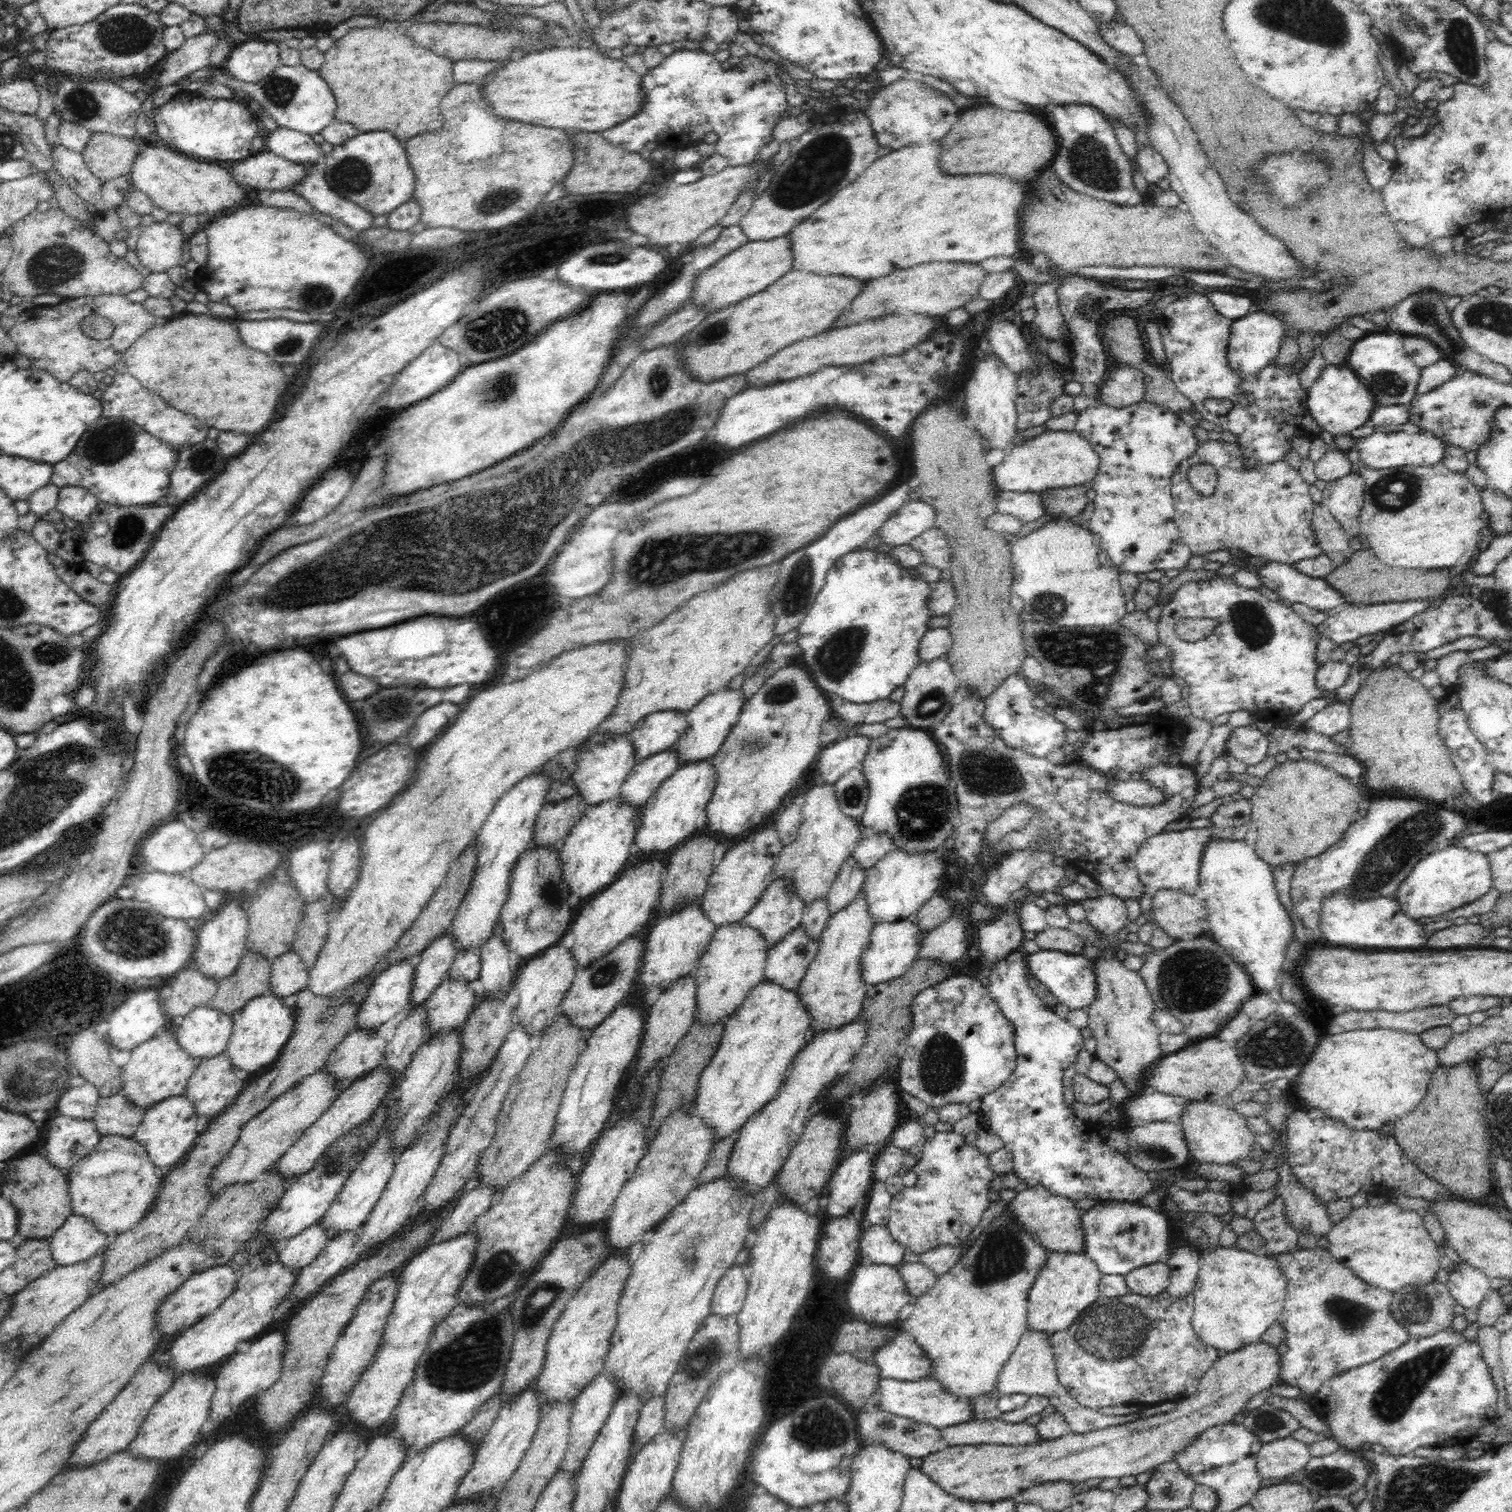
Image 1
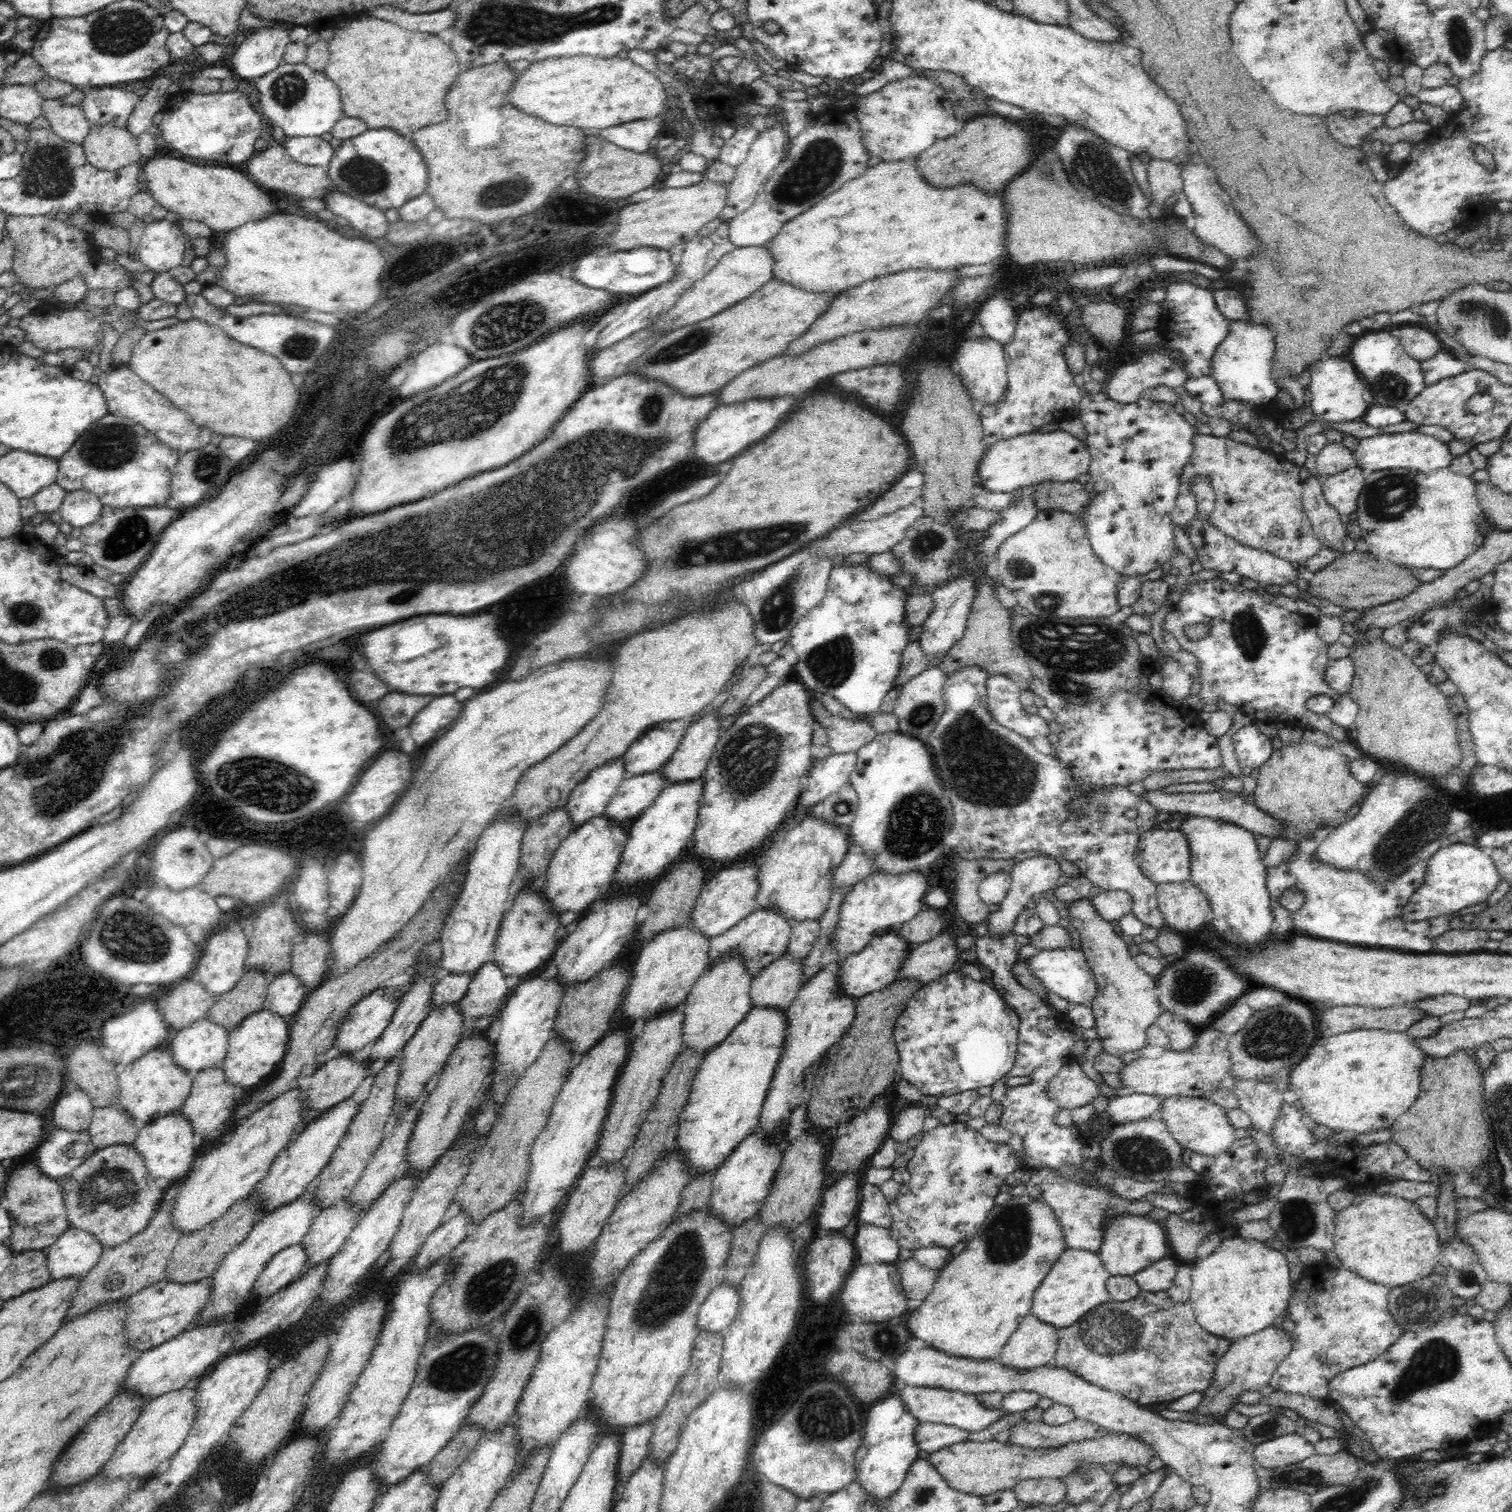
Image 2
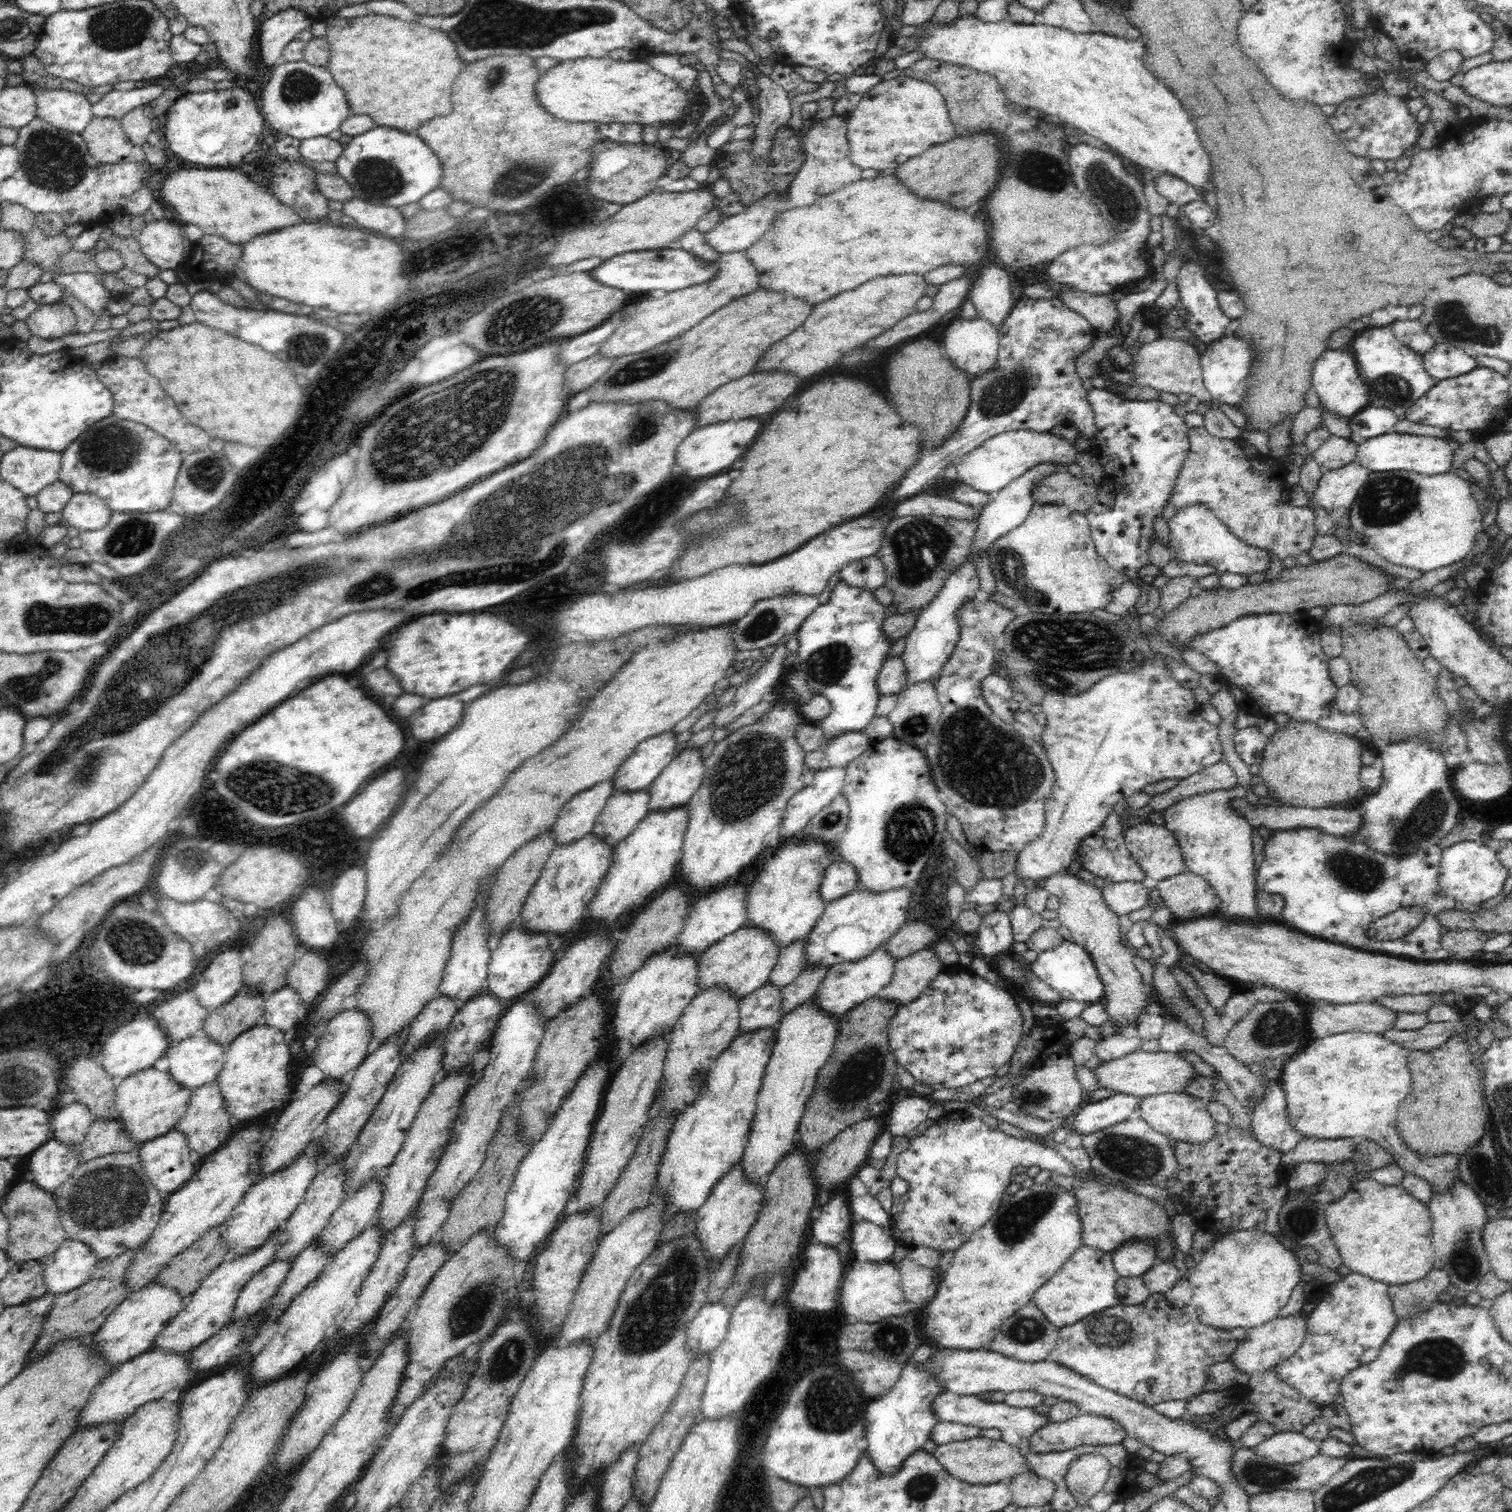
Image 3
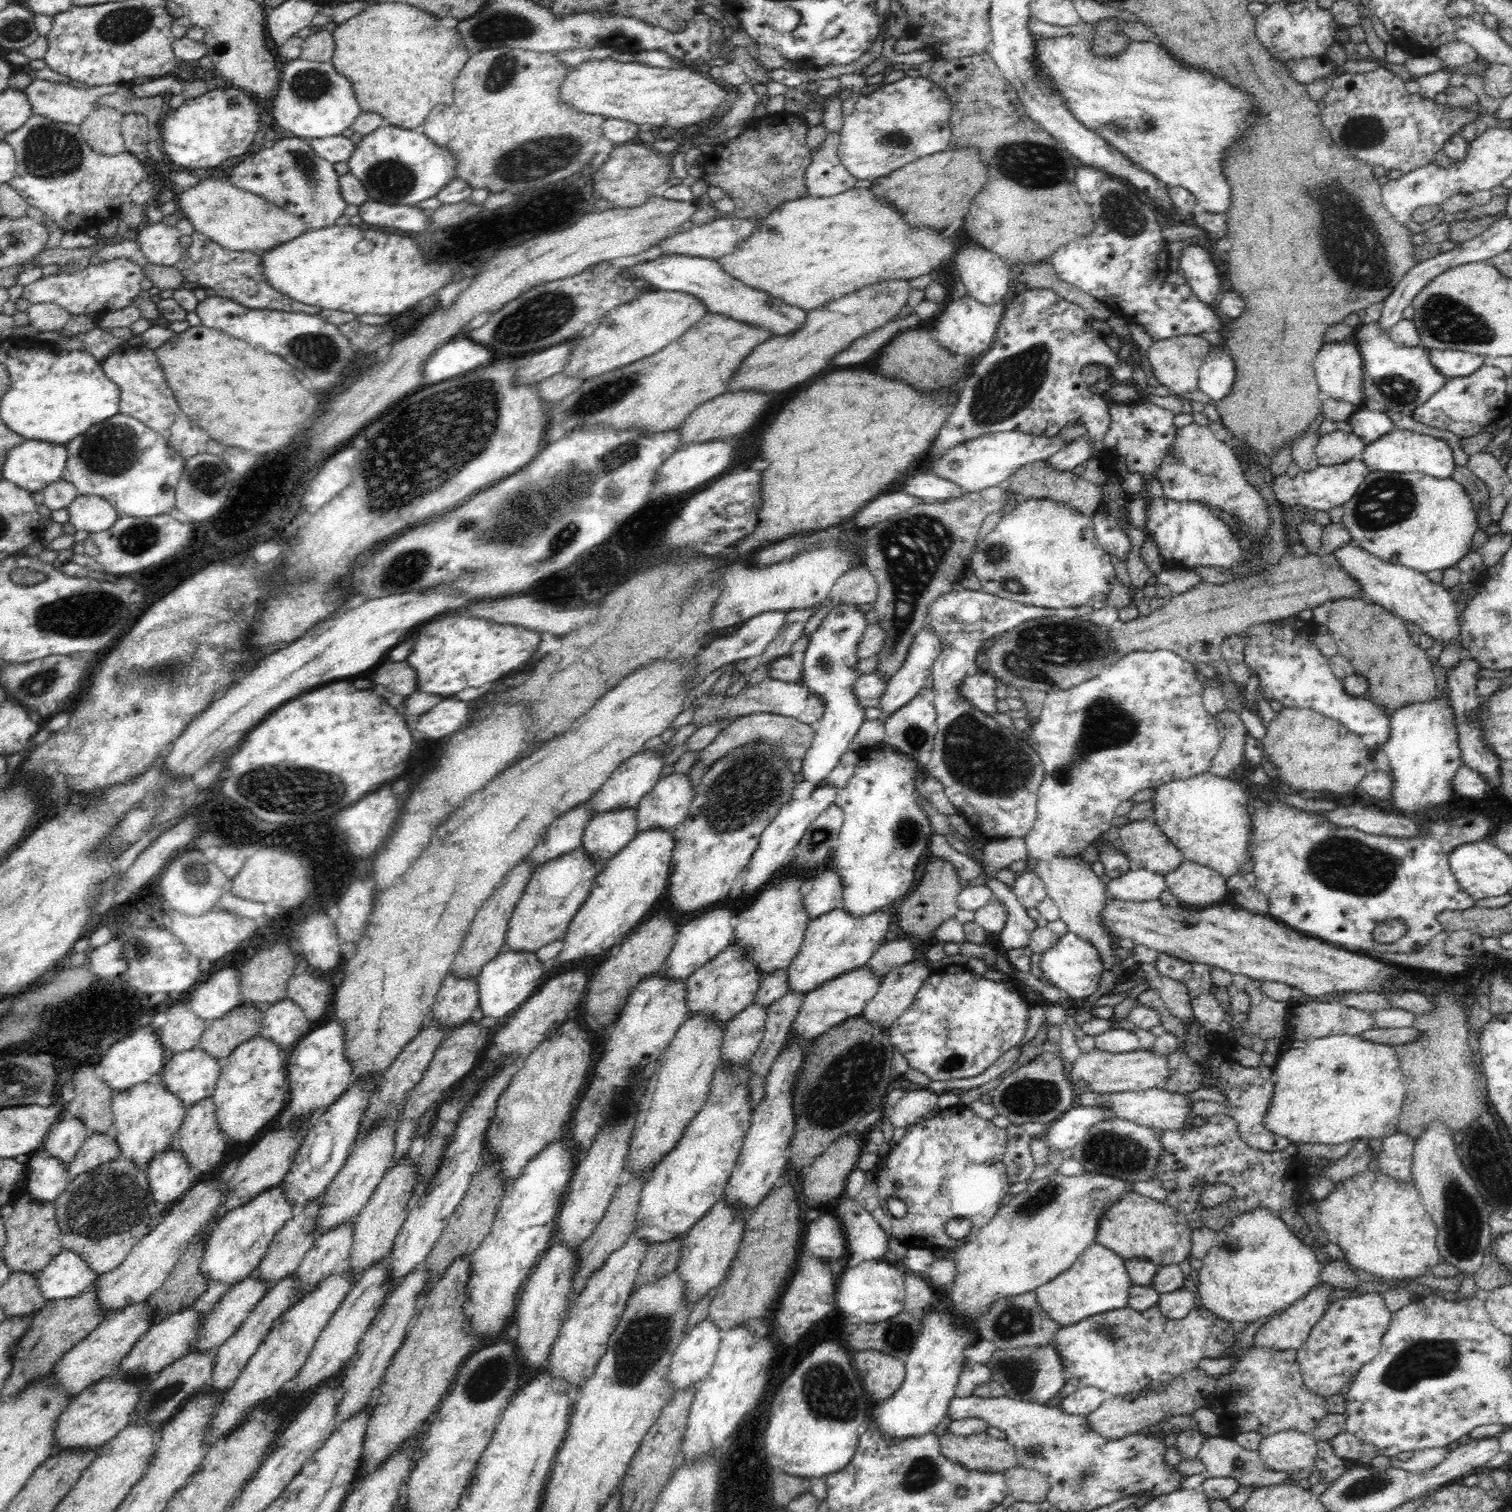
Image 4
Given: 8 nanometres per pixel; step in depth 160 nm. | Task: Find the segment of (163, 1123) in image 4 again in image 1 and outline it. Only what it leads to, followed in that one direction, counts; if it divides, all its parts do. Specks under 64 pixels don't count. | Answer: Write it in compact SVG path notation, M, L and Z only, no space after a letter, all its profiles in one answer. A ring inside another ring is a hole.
M169 1025L158 1035L141 1042L132 1052L129 1061L122 1068L123 1086L121 1092L139 1109L146 1110L157 1102L176 1095L182 1095L190 1075L196 1070L196 1060L180 1048Z

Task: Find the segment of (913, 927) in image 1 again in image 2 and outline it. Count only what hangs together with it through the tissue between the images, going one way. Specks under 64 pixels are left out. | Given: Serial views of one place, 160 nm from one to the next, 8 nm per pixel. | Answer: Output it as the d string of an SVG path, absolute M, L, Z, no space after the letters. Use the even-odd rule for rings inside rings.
M882 934L876 936L860 952L848 955L840 963L840 989L856 999L862 998L875 990L880 990L898 978L898 972L908 956L909 945L896 934Z

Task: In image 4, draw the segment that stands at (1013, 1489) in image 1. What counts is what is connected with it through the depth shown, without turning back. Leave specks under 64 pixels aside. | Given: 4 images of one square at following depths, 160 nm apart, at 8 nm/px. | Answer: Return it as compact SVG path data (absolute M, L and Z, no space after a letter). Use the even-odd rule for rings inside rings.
M1320 1283L1318 1287L1312 1289L1301 1300L1292 1304L1287 1310L1278 1312L1272 1317L1262 1321L1262 1325L1252 1339L1252 1344L1262 1349L1274 1349L1276 1351L1294 1350L1298 1351L1301 1344L1306 1342L1312 1327L1318 1324L1318 1320L1323 1318L1324 1310L1339 1294L1335 1288L1330 1285ZM946 1432L939 1437L940 1454L968 1470L1004 1472L1018 1466L1015 1448L1007 1441L994 1438L989 1432L956 1436Z

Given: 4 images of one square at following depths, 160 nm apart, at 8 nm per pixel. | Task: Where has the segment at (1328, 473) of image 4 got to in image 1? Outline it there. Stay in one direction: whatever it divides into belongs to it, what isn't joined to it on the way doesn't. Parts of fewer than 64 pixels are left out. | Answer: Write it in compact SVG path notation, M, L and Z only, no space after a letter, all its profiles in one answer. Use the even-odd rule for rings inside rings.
M1354 470L1338 480L1328 482L1322 491L1321 504L1349 533L1358 530L1365 480Z

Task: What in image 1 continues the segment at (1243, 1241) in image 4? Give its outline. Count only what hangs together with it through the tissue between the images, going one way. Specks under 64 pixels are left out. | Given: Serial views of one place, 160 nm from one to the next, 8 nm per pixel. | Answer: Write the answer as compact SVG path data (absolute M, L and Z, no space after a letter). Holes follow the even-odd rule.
M1218 1246L1212 1248L1209 1253L1203 1253L1201 1257L1202 1266L1193 1291L1196 1306L1191 1321L1198 1339L1222 1354L1235 1352L1260 1341L1270 1325L1278 1321L1287 1296L1287 1279L1278 1268L1277 1262L1268 1254L1257 1256L1236 1246Z

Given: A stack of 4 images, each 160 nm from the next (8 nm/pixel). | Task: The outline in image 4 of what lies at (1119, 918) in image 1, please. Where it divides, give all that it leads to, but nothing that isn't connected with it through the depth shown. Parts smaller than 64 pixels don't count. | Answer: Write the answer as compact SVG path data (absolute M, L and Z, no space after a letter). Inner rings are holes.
M1145 869L1130 870L1105 884L1107 894L1128 902L1148 902L1160 898L1166 889L1165 876Z

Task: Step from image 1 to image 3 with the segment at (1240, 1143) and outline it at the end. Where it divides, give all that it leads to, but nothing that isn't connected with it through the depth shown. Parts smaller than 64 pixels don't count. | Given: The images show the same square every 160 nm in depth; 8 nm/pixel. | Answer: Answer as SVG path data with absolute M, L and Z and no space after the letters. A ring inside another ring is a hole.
M1182 1093L1152 1094L1148 1097L1140 1097L1137 1117L1144 1119L1156 1131L1169 1137L1172 1142L1190 1142L1200 1144L1212 1140L1216 1133L1216 1121L1208 1113L1208 1102L1202 1098L1196 1098Z

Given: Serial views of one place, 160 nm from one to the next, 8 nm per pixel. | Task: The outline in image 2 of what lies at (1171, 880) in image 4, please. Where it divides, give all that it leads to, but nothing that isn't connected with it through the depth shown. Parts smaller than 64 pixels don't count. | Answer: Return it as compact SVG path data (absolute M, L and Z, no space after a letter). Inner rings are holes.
M1188 880L1157 887L1159 909L1170 931L1194 932L1210 927L1213 920L1210 901L1194 882Z

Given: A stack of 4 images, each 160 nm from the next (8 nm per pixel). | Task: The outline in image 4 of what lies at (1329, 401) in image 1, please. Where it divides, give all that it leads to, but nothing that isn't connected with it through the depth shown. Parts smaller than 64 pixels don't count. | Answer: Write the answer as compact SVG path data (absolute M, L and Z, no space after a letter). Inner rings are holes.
M1355 341L1324 344L1313 361L1313 375L1323 396L1340 400L1340 402L1350 402L1352 406L1363 403L1363 361Z

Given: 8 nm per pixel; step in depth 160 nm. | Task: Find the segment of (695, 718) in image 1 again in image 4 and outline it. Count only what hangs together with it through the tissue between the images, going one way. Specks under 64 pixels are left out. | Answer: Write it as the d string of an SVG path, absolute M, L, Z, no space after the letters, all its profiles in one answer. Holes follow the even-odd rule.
M673 771L667 776L660 777L653 786L653 790L644 795L638 804L637 818L639 832L646 832L652 828L659 830L676 830L676 828L687 818L688 810L694 799L695 791L687 774Z

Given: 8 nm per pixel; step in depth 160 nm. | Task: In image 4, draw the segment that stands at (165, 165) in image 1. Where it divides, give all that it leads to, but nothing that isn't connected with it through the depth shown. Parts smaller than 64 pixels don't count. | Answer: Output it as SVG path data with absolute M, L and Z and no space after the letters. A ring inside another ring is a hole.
M217 174L202 175L199 183L179 190L175 201L179 216L188 218L196 231L235 251L250 250L262 255L262 252L291 241L307 230L306 223L299 216L290 214L264 197L232 185L228 179Z

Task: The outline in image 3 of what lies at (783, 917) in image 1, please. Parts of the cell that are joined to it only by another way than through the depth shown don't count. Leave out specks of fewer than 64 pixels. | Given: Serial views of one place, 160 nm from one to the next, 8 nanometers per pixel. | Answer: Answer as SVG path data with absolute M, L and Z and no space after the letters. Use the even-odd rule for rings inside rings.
M742 926L726 938L712 943L698 956L698 987L703 991L708 987L724 985L736 995L736 999L741 1000L768 982L780 952L780 945L774 943L774 938L764 928Z

